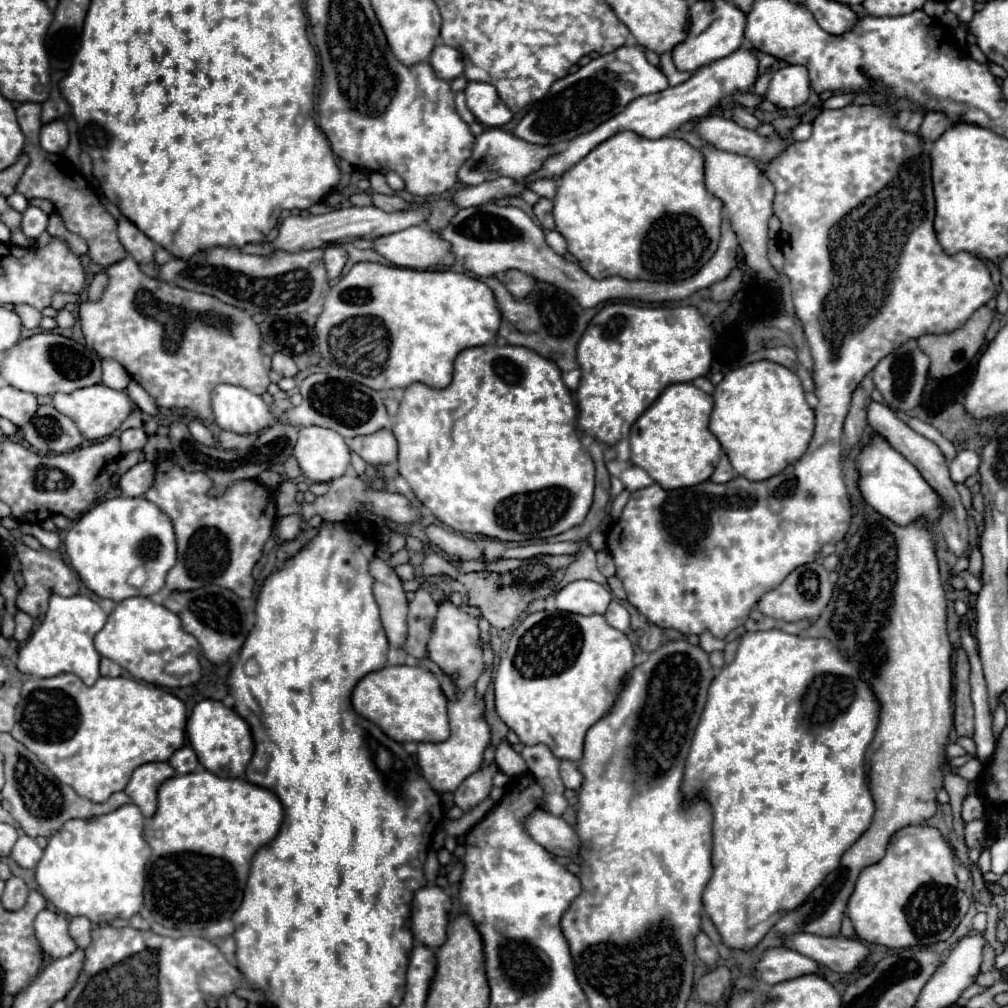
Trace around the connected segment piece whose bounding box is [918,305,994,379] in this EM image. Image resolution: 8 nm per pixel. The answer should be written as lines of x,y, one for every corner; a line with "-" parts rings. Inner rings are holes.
980,307
968,321
964,327
952,331
952,333
942,333
942,335
924,335
918,339
920,349
924,349
926,355
930,355
930,377
934,379
944,379
944,377
952,377
956,373
960,373
970,361
972,357
978,353
978,349
984,343
984,333
990,325
994,317
994,311
990,307

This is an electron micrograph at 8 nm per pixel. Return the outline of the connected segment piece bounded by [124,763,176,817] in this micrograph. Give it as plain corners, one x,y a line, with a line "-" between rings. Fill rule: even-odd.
146,763
140,765
134,773
130,783
126,785
124,793
132,799
132,803
142,811
144,817
152,817
156,813
156,793
158,787
172,777
176,771
168,763

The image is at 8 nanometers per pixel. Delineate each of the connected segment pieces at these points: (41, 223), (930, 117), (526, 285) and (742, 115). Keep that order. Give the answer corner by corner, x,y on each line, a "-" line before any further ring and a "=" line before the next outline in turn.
28,207
22,213
22,233
28,239
38,239
48,225
48,215
38,207
=
928,113
920,127
922,141
936,141
946,129
950,127
950,121
942,113
=
508,271
504,277
502,277
506,289
514,295
514,299
518,301
524,301
524,297
528,297
528,293
532,293
532,285
536,285
536,281
526,275
526,273
520,273
520,271
=
736,107
736,109
734,109
734,121
736,121
740,127
752,129
752,131
756,131
756,129
760,127
760,119
754,117
752,113
748,113
748,111
742,109
742,107

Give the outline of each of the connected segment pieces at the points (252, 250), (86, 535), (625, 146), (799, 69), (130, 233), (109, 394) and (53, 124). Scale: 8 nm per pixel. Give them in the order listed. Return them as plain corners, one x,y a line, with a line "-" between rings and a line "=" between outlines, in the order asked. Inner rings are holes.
374,205
370,207
342,207
326,215
312,215
312,217
288,217
278,227
278,237
270,243
248,243
242,247
244,253
250,255
262,255
268,257
274,251
288,251
298,253
304,249
316,249
316,247
328,247
328,245
342,245
342,243
354,243
358,239
376,239
380,235
396,233
412,225
422,225
426,219
426,209
410,209
410,211
398,211
398,213
386,213
=
114,497
96,503
66,533
64,547
70,565
78,571
82,583
98,597
116,603
134,595
150,597
158,593
164,587
168,571
176,565
176,537
172,533
170,517
144,497
-
138,567
146,573
144,585
128,585
130,573
=
624,131
624,133
618,133
618,135
610,137
608,141
600,143
580,163
570,167
560,177
558,191
556,191
556,197
554,197
554,221
556,221
556,231
560,231
564,235
564,239
568,241
568,253
572,253
576,257
578,265
590,277
604,279
604,277
610,277
610,275
618,275
618,277
628,279
628,281
668,283
668,281
684,281
684,279
696,275
712,259
712,253
716,253
716,247
718,247
718,241
720,241
722,201
706,191
706,187
704,187
704,157
690,143
686,143
682,139
676,139
676,137
662,137
662,139
650,141
650,139
644,139
644,137
640,137
632,131
=
788,65
772,75
766,99
782,109
792,109
806,103
810,95
808,69
802,65
=
124,217
118,223
118,237
120,237
124,249
136,259
138,265
146,265
146,263
154,261
156,245
142,231
138,231
136,225
132,225
=
100,383
100,385
76,389
76,391
70,393
70,395
56,393
56,395
54,395
54,407
56,407
62,415
70,417
86,439
96,441
96,439
108,437
108,435
112,435
114,431
120,429
120,425
124,423
124,419
126,419
126,417
130,415
130,411
132,411
132,401
130,401
130,397
128,397
126,391
116,391
116,389
110,389
110,387
106,387
106,385
=
56,119
56,121
50,121
50,123
42,125
42,129
40,129
40,147
48,153
64,153
64,149
68,147
66,123

